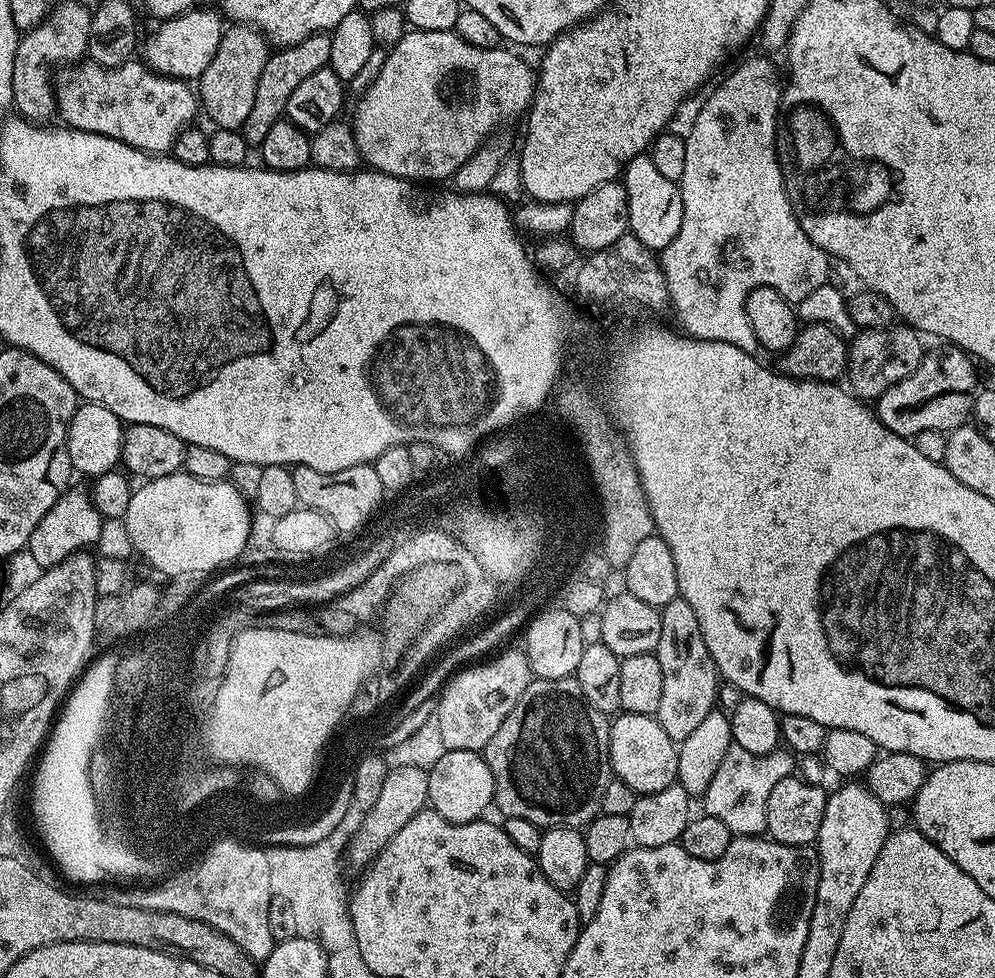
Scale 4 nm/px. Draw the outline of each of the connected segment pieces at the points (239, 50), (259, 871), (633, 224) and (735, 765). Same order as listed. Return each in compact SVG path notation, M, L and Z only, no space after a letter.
M233 23L225 27L222 42L210 64L200 75L198 98L202 112L213 120L216 128L243 129L250 110L254 107L254 94L258 91L258 78L266 67L270 55L270 41L267 36L251 24Z
M231 838L217 841L195 866L183 874L175 875L155 886L145 887L138 899L139 907L149 908L151 912L169 912L198 922L206 922L214 930L226 934L250 959L263 962L276 947L278 941L270 934L270 902L274 895L271 888L270 869L267 851L254 843Z
M648 154L635 156L628 164L625 164L622 183L624 189L628 191L628 227L631 235L653 250L662 250L670 246L670 242L678 238L678 230L684 218L679 183L665 178L662 170L654 166L651 155Z
M731 747L718 766L707 792L702 797L703 811L707 815L726 822L736 836L760 836L768 826L768 799L770 790L782 782L782 778L793 775L793 757L783 756L777 750L770 756L755 756L750 750Z

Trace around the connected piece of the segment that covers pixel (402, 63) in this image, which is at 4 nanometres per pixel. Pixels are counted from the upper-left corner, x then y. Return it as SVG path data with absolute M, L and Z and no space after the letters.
M415 30L405 31L404 37L396 43L385 58L385 65L381 73L375 78L372 85L363 89L360 101L356 104L356 120L354 119L354 131L356 141L360 147L360 154L369 169L385 172L387 176L400 176L403 180L413 182L428 182L424 180L444 180L455 177L456 171L471 158L475 152L484 147L486 141L493 135L495 128L508 124L525 115L531 109L532 101L536 98L536 86L538 83L537 73L520 56L515 56L513 49L508 46L497 46L495 48L479 48L470 46L455 31L443 32L442 30L426 30L418 32Z

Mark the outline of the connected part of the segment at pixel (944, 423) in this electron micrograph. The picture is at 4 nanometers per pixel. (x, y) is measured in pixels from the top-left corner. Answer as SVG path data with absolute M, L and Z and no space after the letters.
M940 346L937 352L929 351L919 367L880 396L875 397L876 417L891 432L905 438L914 438L922 430L949 433L969 423L974 393L977 391L976 368L973 357L955 346Z

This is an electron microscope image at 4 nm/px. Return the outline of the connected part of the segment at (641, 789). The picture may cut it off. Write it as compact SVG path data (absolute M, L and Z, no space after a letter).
M624 712L611 721L610 758L612 771L619 783L625 784L631 792L651 794L661 792L677 783L678 770L677 741L666 734L655 715L643 716L633 712Z

